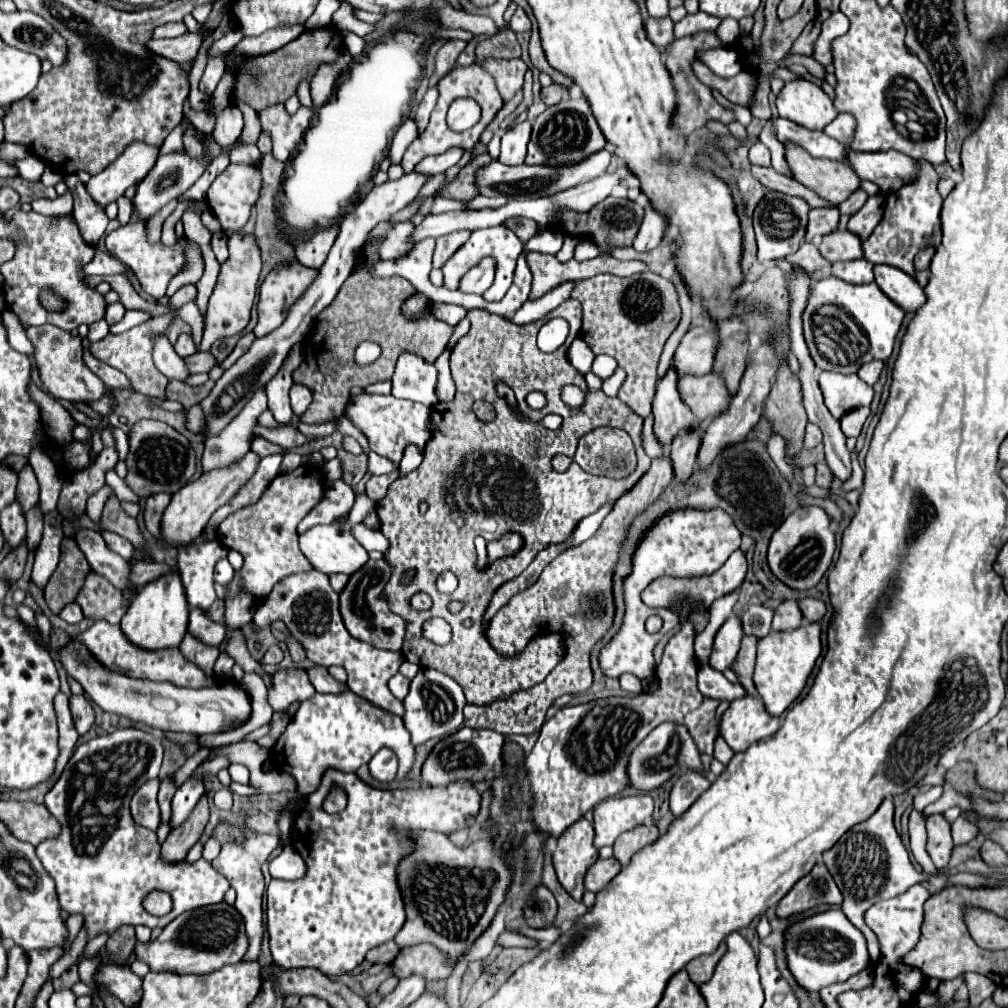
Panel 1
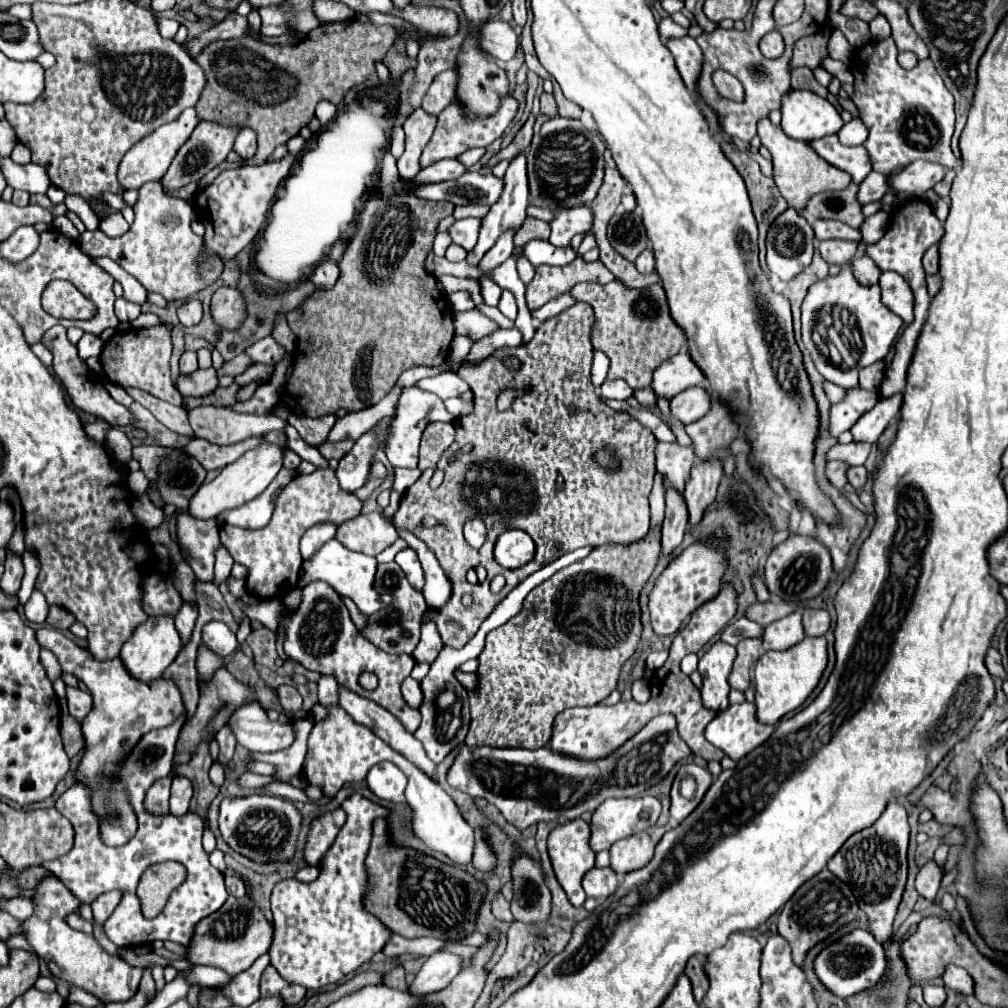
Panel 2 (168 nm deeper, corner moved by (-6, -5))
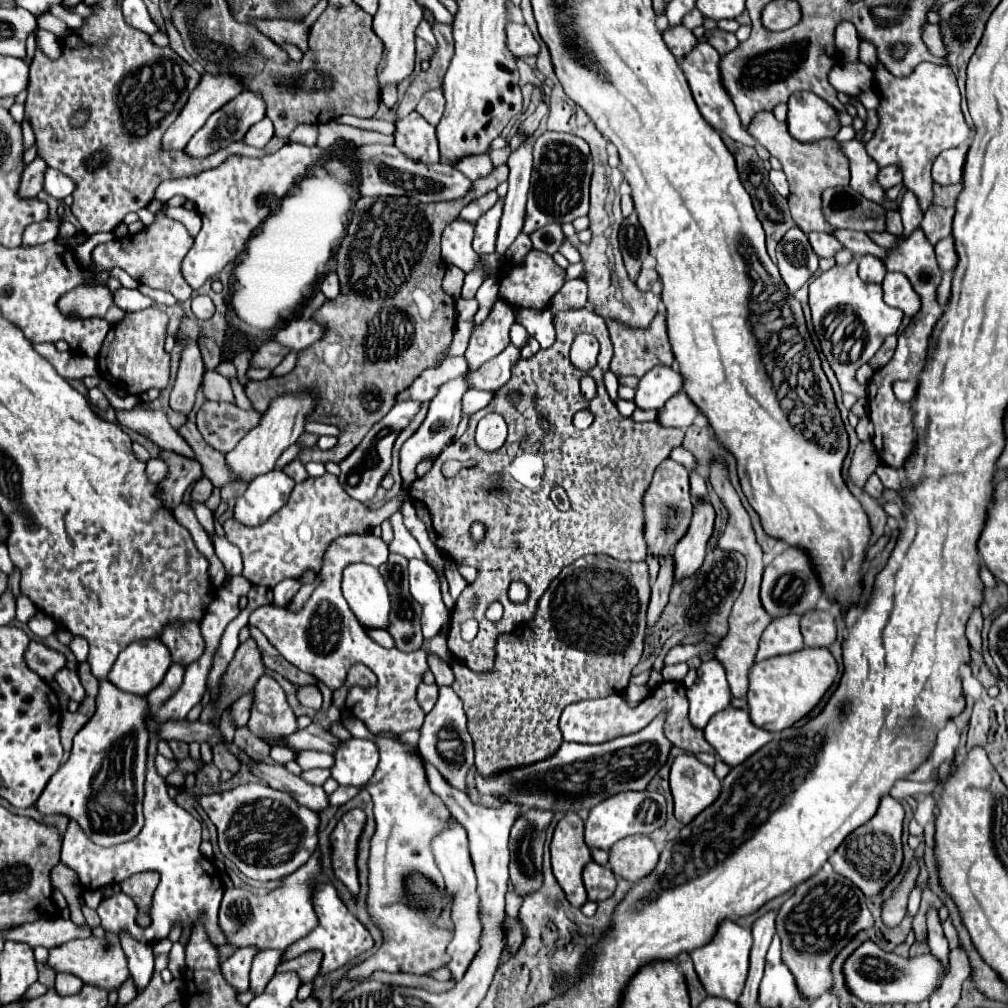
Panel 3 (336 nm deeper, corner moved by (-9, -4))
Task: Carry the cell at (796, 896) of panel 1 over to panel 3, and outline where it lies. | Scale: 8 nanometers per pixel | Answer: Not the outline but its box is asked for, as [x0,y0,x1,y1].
[777,870,873,998]

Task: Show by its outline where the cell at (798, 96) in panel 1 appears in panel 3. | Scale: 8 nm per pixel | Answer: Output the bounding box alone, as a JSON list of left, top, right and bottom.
[787,92,839,142]

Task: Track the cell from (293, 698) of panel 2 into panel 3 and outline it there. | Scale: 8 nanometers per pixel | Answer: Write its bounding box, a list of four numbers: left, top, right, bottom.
[297,686,323,710]

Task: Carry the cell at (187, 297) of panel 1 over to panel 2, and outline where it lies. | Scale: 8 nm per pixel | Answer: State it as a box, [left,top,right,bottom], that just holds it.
[100,325,182,405]

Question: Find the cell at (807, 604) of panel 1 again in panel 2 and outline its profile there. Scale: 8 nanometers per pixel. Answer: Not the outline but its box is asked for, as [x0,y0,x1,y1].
[802,609,830,637]

